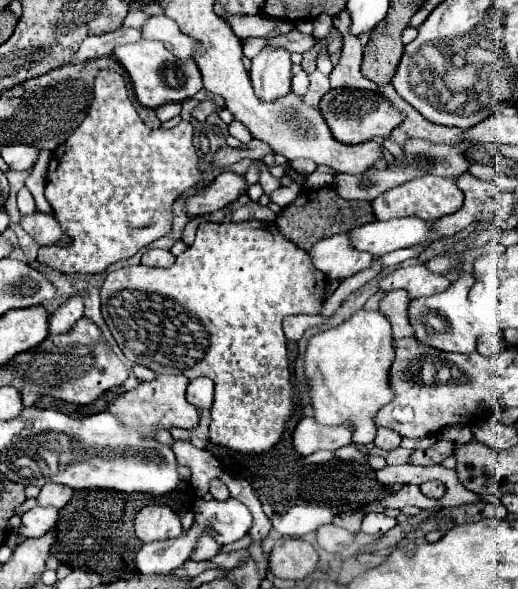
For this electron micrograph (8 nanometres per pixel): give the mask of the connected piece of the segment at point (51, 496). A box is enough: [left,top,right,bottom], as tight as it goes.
[37,483,73,509]

